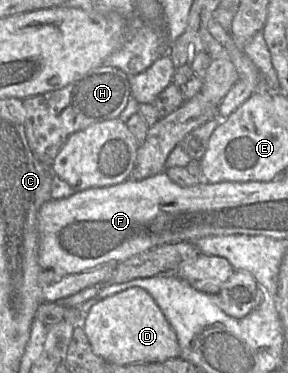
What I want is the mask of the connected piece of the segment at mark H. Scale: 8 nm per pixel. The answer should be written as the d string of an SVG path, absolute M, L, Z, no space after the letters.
M100 65L65 87L23 99L26 111L25 131L33 153L51 164L67 138L91 124L117 118L131 95L128 75L119 68Z

